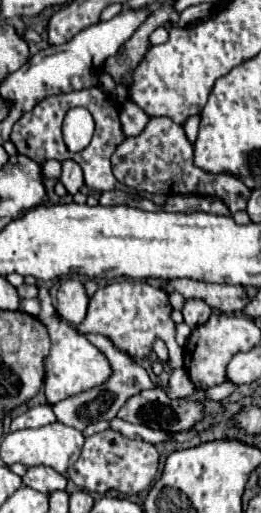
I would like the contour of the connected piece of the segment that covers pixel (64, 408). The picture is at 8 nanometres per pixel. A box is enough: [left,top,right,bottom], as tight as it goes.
[53,332,157,430]

